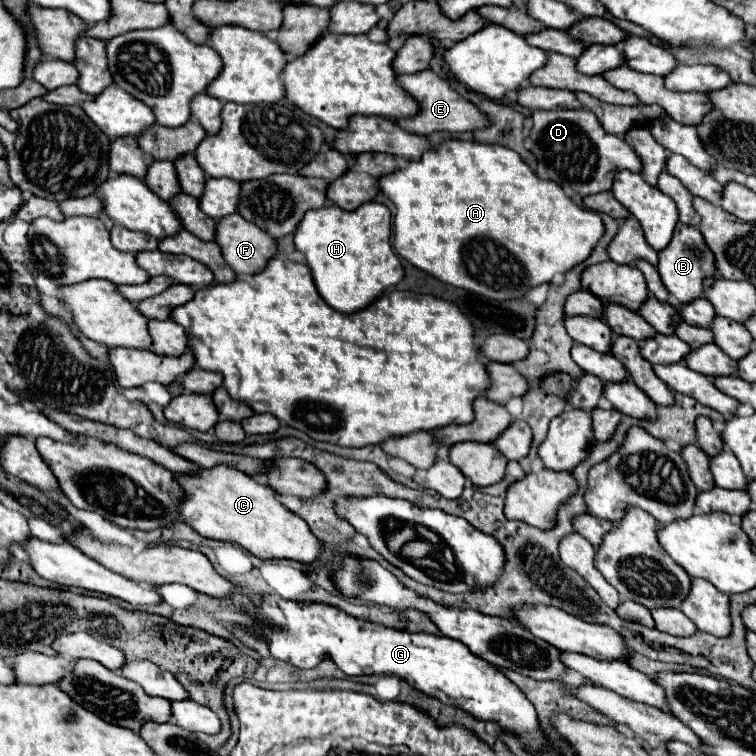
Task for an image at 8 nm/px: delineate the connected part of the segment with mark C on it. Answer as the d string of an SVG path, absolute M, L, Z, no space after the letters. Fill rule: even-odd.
M227 466L199 470L195 476L177 476L177 480L185 490L181 516L201 536L239 544L261 560L287 558L313 564L323 554L323 542L301 516L277 500L277 492L269 488L269 484Z

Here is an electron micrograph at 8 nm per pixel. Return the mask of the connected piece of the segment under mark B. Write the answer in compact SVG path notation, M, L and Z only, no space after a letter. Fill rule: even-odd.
M677 222L677 228L673 230L673 240L667 244L667 248L663 248L659 252L657 270L659 270L659 276L665 284L665 288L671 292L671 296L675 300L679 300L681 304L687 304L703 294L701 280L705 276L715 274L715 258L713 258L711 250L707 248L707 244L697 228Z

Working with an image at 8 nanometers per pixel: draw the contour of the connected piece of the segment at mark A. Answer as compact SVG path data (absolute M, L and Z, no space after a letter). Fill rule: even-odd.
M449 138L443 140L437 148L423 152L421 160L409 160L405 168L397 168L395 172L379 178L379 188L381 192L395 204L395 208L399 210L395 214L395 234L393 234L393 248L397 250L397 254L405 260L409 260L413 266L417 266L419 270L447 282L453 284L457 288L465 288L469 292L487 296L491 300L513 300L513 298L521 298L521 294L525 290L529 290L531 286L537 284L549 284L553 280L555 274L565 274L569 268L573 268L575 264L587 260L587 256L591 254L593 246L597 244L597 240L603 236L605 228L601 222L601 216L593 210L583 210L577 204L573 204L565 192L561 190L559 184L551 182L551 180L543 180L539 178L521 158L517 152L499 146L499 144L481 144L475 140L457 140L457 138Z

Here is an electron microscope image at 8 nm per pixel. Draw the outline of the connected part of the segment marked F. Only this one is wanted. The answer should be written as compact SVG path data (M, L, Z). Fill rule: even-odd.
M229 214L215 224L215 242L221 248L225 262L239 274L251 276L261 272L269 258L275 256L275 240L243 220L239 214Z

